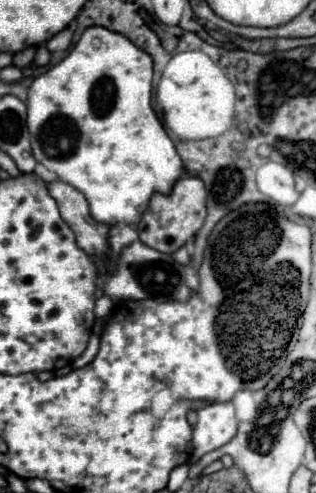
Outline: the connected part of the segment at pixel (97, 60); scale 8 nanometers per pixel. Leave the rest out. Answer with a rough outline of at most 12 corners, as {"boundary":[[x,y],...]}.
{"boundary":[[94,25],[28,89],[34,159],[138,223],[182,159],[152,61]]}

